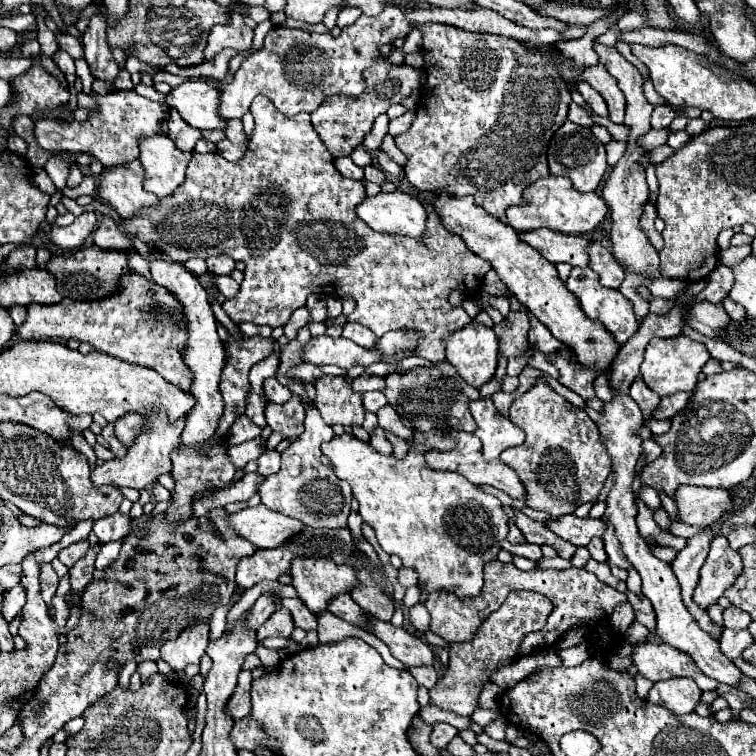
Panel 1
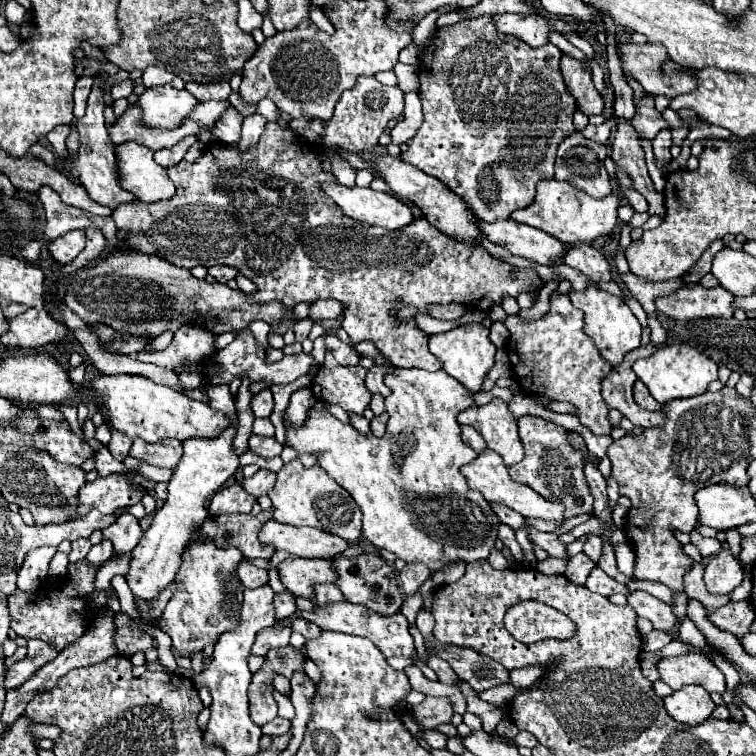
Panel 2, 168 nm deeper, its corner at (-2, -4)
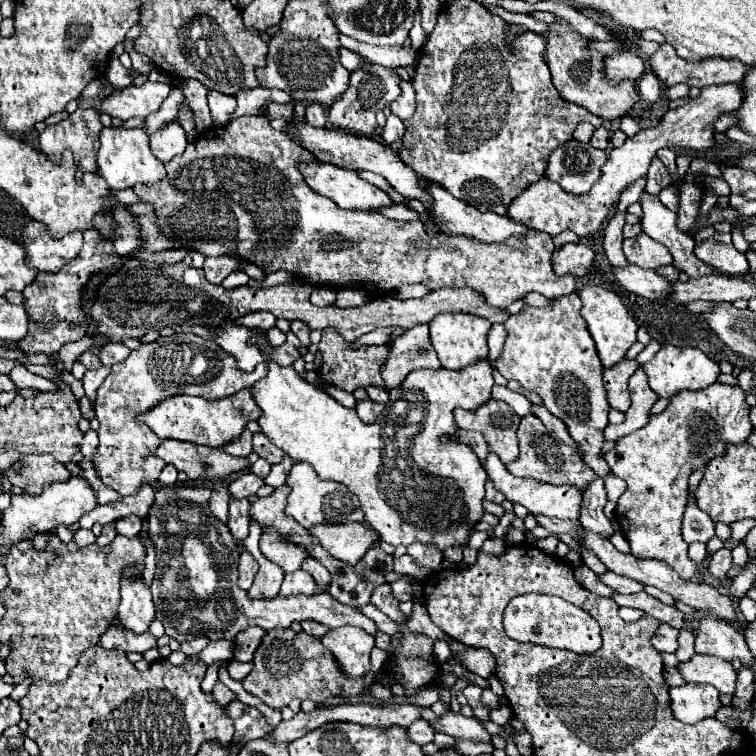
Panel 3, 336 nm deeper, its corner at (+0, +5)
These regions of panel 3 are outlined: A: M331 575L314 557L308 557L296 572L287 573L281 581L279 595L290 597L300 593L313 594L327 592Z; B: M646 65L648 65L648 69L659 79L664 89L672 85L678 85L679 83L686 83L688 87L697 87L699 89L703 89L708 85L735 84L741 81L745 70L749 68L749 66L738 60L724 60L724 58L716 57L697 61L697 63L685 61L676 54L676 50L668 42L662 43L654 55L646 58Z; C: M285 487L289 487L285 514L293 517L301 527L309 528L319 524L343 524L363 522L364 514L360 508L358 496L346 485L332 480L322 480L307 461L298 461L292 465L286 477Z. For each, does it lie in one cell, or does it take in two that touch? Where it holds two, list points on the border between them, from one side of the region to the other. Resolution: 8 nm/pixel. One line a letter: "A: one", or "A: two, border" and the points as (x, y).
A: two, border (301, 567), (320, 587), (326, 588)
B: one
C: one

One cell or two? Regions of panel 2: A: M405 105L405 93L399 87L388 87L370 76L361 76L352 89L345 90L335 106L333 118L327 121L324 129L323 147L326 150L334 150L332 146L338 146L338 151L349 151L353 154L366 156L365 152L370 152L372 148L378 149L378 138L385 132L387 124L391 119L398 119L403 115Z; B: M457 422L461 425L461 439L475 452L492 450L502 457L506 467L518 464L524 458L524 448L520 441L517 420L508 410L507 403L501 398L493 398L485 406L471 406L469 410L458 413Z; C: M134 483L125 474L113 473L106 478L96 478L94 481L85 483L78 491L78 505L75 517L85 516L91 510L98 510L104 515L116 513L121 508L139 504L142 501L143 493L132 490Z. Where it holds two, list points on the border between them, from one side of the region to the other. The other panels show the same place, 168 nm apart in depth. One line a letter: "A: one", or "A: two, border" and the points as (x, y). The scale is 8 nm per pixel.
A: one
B: two, border (461, 425), (467, 424), (473, 427), (481, 435), (487, 448)
C: one

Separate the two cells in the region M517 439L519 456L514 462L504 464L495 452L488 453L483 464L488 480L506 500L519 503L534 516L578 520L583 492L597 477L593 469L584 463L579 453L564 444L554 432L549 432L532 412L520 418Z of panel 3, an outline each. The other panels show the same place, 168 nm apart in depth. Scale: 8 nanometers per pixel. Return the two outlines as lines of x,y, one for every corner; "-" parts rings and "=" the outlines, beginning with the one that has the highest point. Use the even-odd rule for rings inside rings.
532,412
520,418
517,439
519,440
519,456
516,461
505,464
505,467
518,478
536,479
536,481
551,485
571,485
580,492
586,492
588,485
597,477
593,469
590,469
583,458
579,457
579,453
564,444
554,432
549,432
540,418
=
495,452
488,453
483,466
488,480
494,484
497,491
502,492
506,496
506,500
524,506
532,515
561,520
578,520
581,513
583,492
580,492
576,487
571,487
571,485
551,485
531,478
518,478
506,469
505,464
500,461

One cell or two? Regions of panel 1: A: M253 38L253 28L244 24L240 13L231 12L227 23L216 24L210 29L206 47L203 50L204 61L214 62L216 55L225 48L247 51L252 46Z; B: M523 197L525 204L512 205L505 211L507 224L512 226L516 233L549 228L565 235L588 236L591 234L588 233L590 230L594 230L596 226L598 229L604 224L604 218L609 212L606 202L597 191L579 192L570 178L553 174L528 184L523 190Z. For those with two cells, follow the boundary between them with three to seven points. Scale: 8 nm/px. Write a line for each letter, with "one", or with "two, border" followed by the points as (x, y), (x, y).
A: one
B: one

